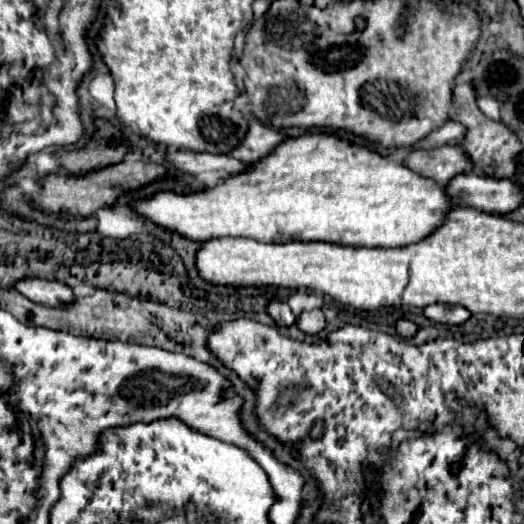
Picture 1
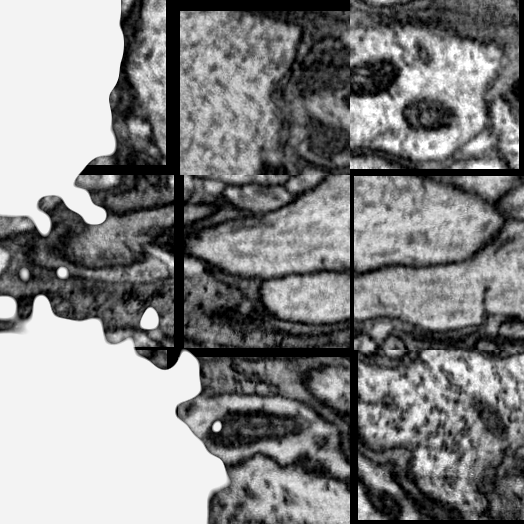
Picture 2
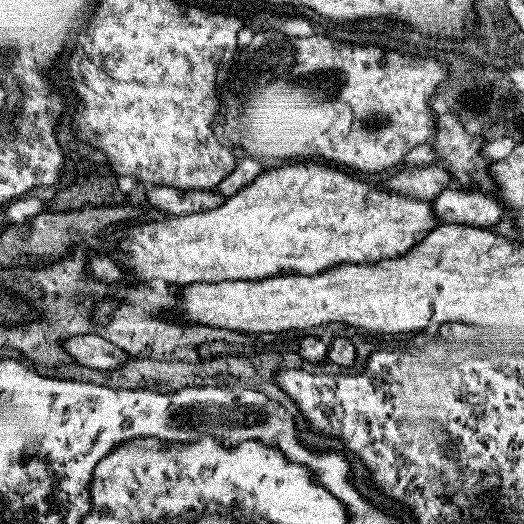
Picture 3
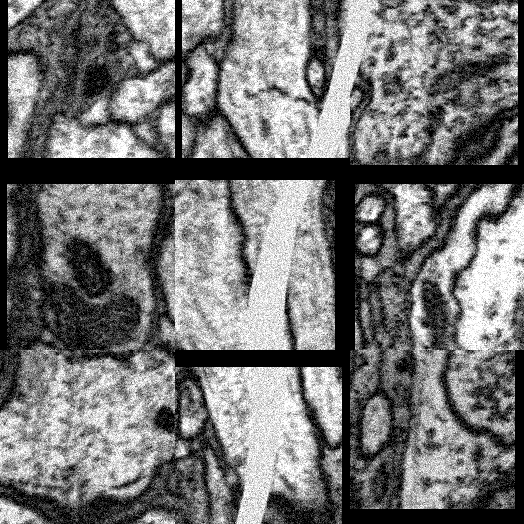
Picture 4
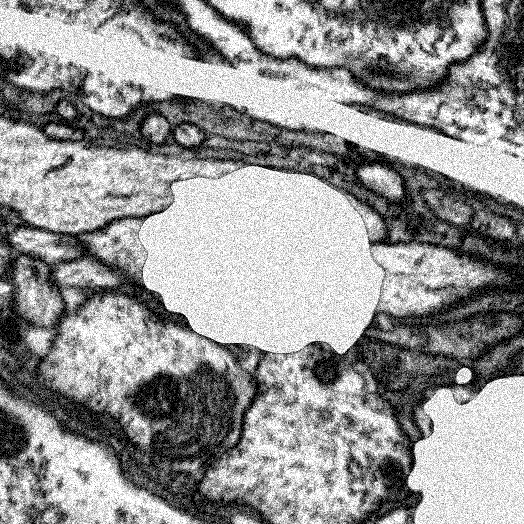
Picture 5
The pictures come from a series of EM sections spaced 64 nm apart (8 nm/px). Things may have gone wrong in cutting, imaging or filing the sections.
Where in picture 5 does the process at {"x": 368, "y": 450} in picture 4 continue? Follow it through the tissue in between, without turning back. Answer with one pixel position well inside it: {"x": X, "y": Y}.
{"x": 383, "y": 179}

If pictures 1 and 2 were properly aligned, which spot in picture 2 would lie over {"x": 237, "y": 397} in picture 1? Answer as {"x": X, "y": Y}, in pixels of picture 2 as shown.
{"x": 320, "y": 436}

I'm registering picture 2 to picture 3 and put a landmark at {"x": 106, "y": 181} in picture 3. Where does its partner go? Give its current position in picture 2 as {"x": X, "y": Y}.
{"x": 154, "y": 179}

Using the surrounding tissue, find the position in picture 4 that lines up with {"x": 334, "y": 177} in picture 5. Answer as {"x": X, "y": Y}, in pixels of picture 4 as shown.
{"x": 364, "y": 362}

